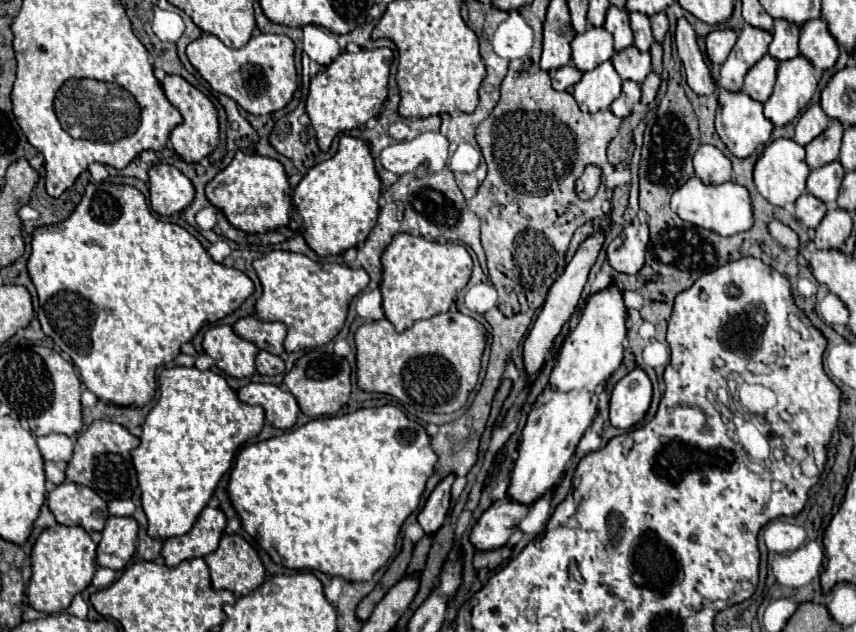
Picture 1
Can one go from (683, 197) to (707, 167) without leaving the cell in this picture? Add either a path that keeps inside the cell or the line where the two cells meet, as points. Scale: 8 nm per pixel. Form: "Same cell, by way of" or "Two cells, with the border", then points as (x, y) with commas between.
Two cells, with the border (695, 175), (698, 176), (698, 178), (701, 178), (702, 182), (712, 184), (734, 180)

